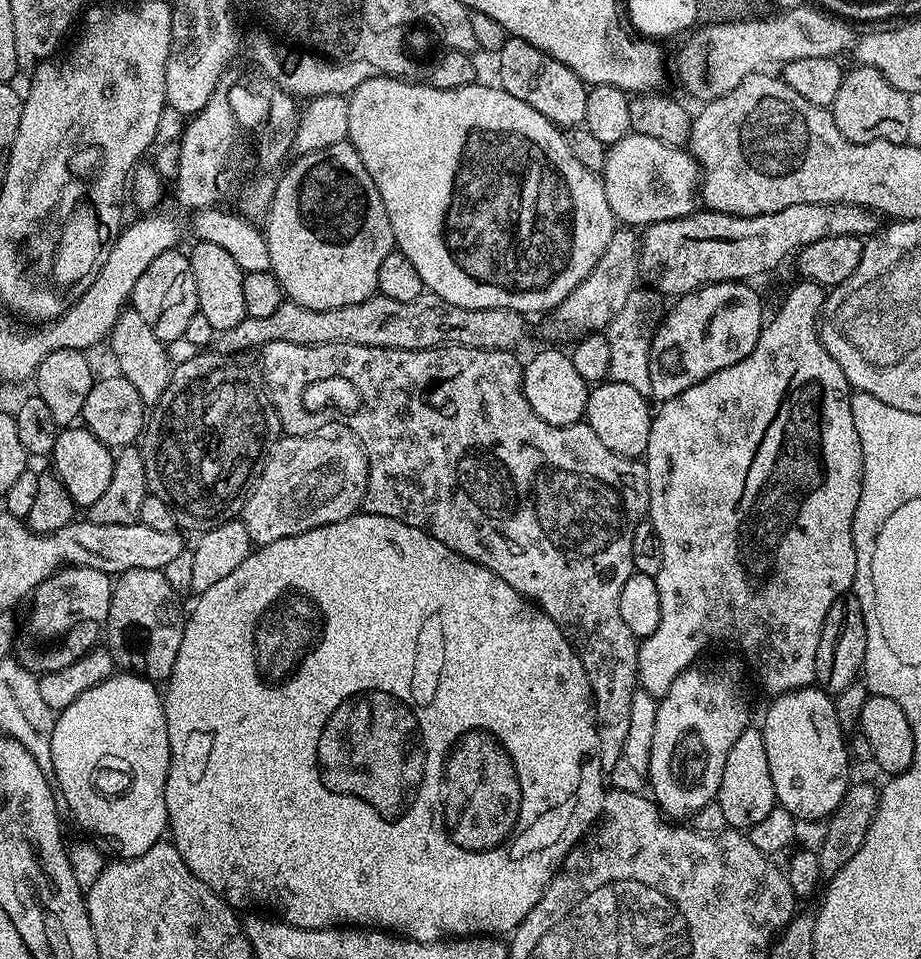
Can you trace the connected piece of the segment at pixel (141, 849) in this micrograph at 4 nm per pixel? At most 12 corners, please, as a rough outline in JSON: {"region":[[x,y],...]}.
{"region":[[113,674],[56,717],[63,807],[108,858],[166,836],[153,681]]}

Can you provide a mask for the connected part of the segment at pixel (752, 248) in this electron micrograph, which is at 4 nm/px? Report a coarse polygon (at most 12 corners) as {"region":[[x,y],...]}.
{"region":[[859,204],[731,216],[643,229],[639,279],[679,298],[755,281],[810,242],[867,238]]}

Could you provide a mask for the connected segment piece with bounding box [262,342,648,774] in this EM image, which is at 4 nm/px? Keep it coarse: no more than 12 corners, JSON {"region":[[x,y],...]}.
{"region":[[263,349],[284,436],[368,455],[363,511],[541,608],[624,758],[618,614],[648,470],[542,422],[515,351]]}

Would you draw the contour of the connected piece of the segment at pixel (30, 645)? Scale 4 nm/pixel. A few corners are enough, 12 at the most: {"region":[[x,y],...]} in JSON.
{"region":[[61,567],[30,597],[16,660],[43,674],[97,647],[109,573]]}

